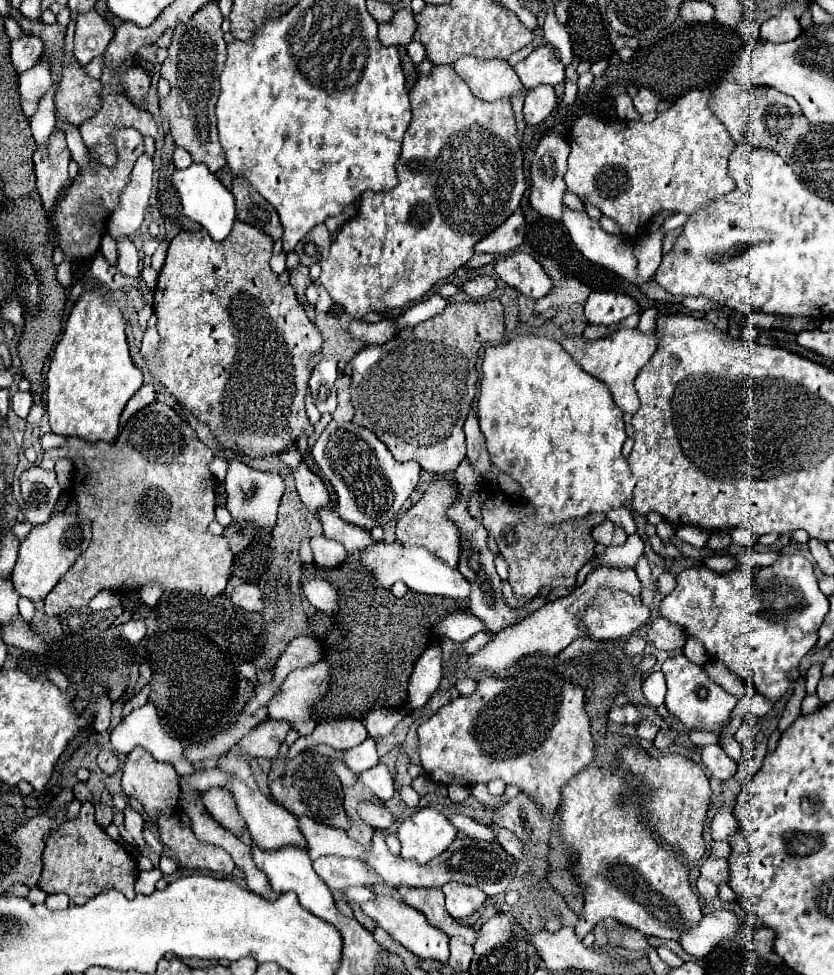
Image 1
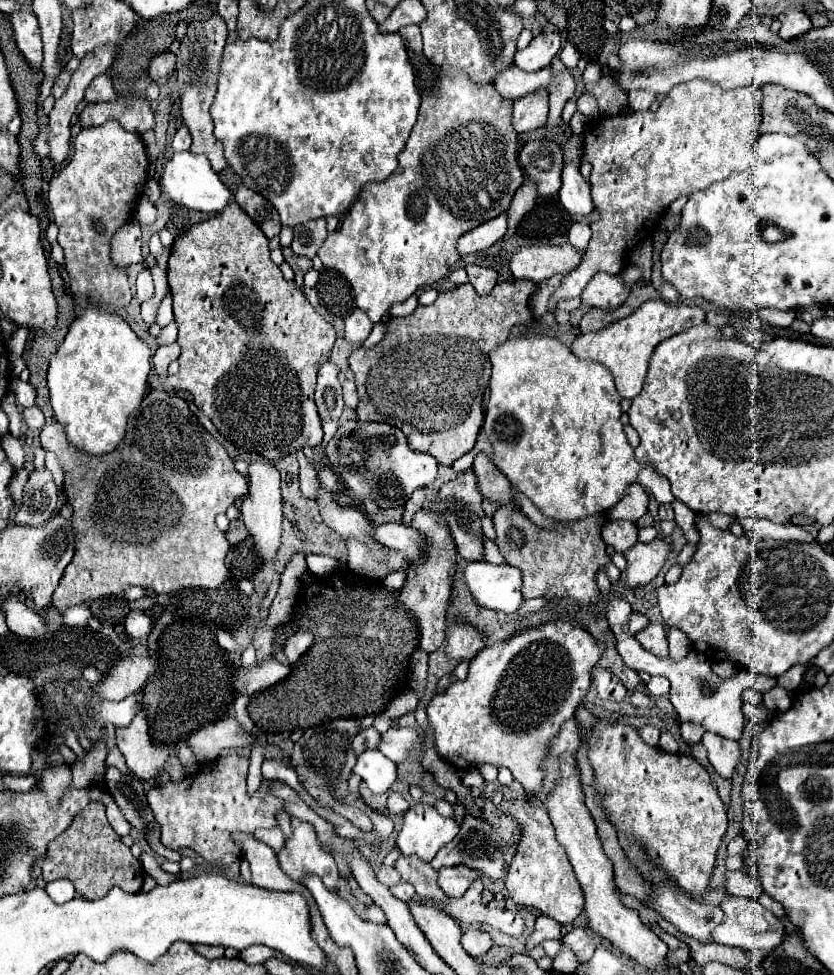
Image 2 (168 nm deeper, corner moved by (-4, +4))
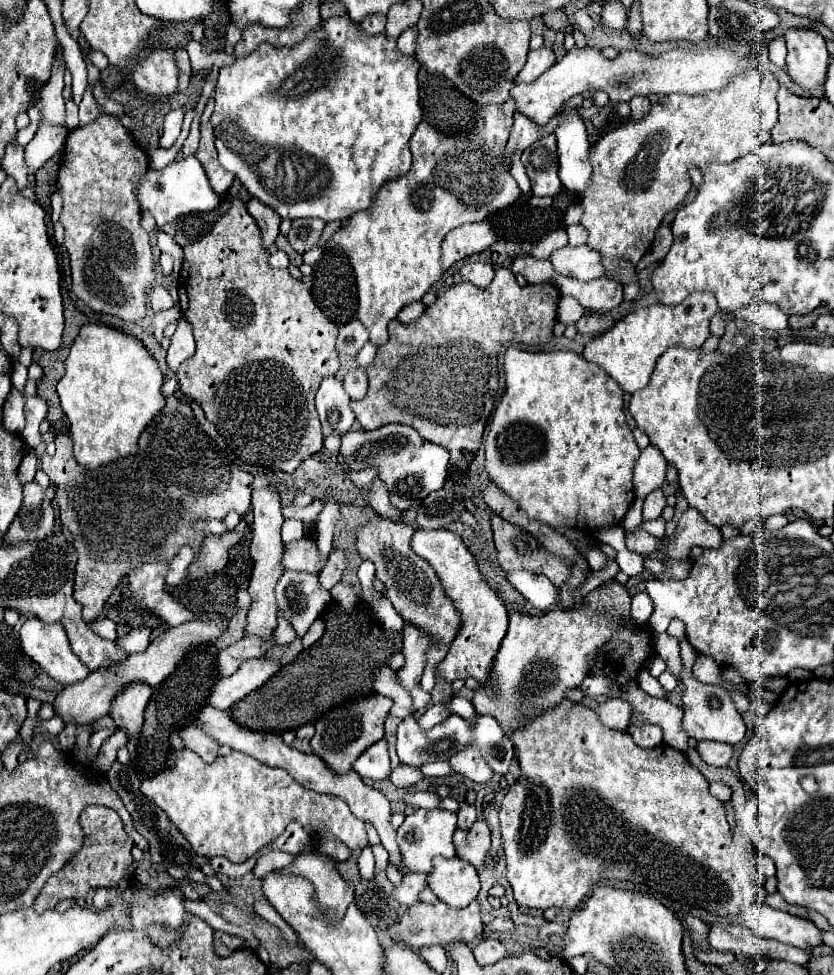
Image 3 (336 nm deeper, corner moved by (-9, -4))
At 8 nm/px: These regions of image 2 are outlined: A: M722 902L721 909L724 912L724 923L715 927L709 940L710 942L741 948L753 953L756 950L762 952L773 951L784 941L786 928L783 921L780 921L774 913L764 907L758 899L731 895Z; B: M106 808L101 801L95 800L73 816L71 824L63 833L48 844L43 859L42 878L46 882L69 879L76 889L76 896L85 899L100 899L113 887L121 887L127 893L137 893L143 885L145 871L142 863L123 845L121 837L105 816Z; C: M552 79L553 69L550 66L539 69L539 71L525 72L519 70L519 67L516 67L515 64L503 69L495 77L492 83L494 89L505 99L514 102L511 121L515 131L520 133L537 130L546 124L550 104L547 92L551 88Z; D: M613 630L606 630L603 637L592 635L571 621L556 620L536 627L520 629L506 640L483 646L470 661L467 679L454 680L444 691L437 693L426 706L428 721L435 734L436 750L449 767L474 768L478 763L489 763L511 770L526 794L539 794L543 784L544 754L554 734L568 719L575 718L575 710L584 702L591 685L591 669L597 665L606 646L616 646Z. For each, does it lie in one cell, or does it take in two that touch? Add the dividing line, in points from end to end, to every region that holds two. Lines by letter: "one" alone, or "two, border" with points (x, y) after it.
A: one
B: one
C: two, border (546, 93), (542, 91), (530, 93), (514, 102)
D: one

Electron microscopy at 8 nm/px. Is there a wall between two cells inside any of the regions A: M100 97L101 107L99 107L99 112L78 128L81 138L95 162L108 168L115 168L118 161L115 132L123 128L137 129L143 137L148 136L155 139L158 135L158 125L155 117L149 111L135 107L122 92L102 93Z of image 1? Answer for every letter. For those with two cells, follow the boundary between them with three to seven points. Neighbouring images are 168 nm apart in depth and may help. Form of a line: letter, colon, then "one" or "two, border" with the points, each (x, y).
A: one

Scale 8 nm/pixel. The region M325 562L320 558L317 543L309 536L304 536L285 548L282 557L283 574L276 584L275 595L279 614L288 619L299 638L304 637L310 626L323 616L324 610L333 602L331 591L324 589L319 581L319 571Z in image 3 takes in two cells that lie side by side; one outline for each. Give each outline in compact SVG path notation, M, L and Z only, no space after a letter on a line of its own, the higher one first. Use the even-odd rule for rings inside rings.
M309 536L292 542L282 557L283 570L300 570L317 573L323 569L325 560L320 558L317 543Z
M283 570L275 595L278 612L288 619L297 637L304 637L313 623L333 602L330 590L320 585L319 572Z

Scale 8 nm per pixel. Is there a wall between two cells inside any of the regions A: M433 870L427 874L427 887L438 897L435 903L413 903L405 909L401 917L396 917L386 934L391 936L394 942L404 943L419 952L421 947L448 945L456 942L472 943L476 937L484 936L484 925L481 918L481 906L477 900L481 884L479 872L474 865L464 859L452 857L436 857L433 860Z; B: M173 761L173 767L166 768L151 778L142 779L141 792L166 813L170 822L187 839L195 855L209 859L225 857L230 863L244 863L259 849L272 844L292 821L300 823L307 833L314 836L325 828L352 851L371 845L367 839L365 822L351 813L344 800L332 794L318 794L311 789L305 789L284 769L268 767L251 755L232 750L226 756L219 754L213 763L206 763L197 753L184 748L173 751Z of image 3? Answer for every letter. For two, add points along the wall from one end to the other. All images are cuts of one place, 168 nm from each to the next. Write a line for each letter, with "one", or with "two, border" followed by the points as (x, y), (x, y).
A: two, border (476, 899), (474, 898), (462, 908), (455, 908), (443, 900), (438, 900)
B: one

